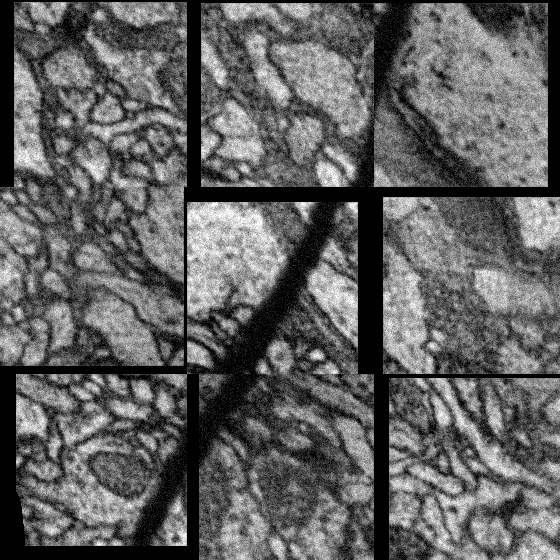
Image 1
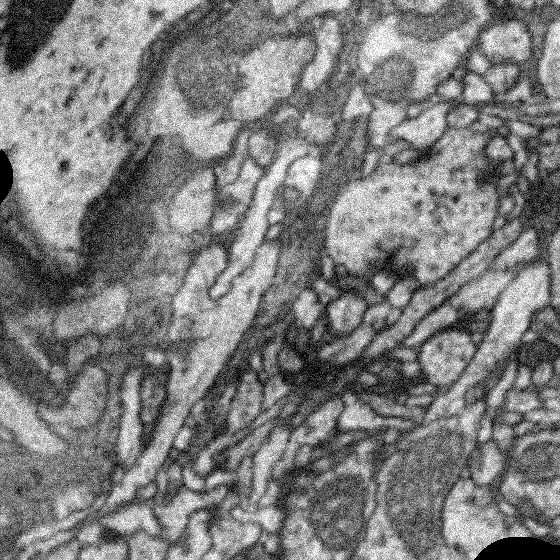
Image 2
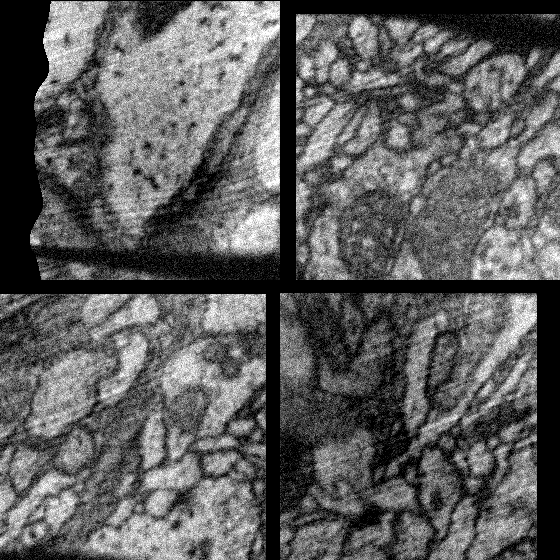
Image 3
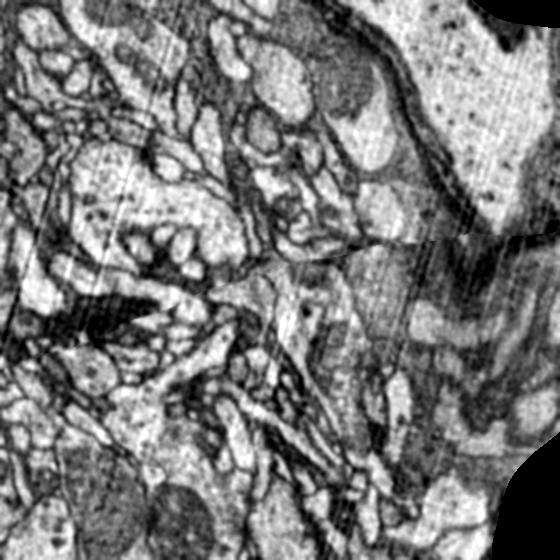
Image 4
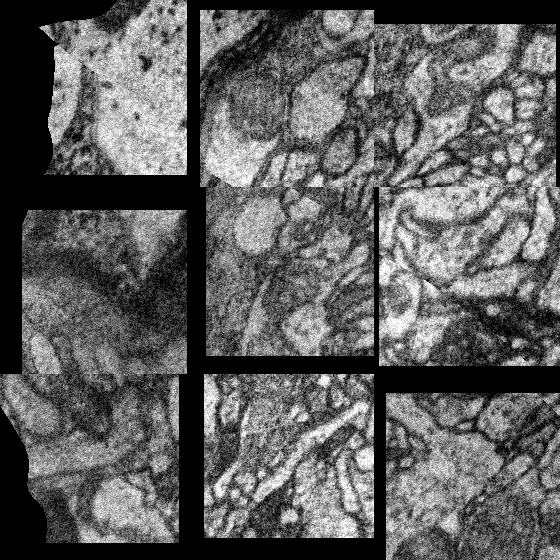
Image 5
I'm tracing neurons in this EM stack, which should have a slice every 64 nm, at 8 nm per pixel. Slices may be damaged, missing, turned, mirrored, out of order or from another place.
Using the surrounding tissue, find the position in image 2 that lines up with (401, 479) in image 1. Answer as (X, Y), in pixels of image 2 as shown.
(227, 504)

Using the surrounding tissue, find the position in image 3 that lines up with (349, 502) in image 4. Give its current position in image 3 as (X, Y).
(450, 460)

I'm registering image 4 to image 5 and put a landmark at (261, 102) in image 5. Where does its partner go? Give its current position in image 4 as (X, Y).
(340, 76)

